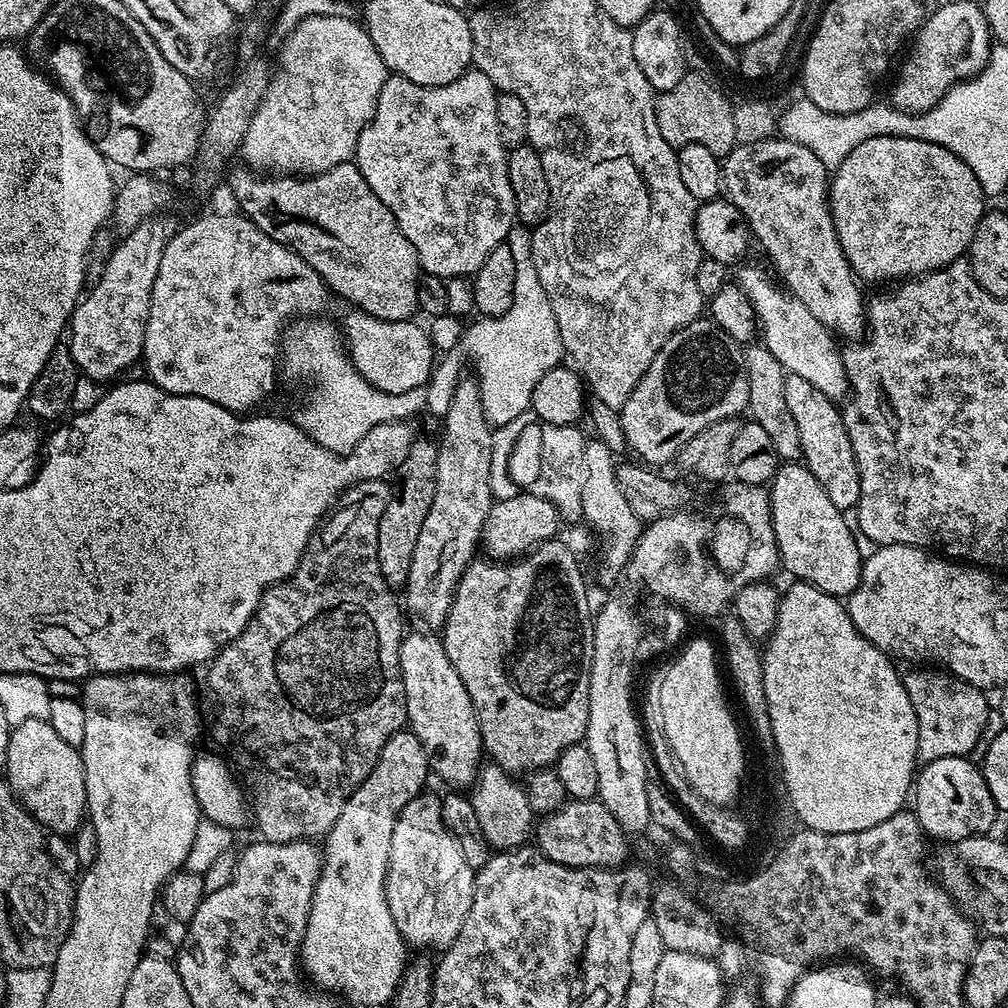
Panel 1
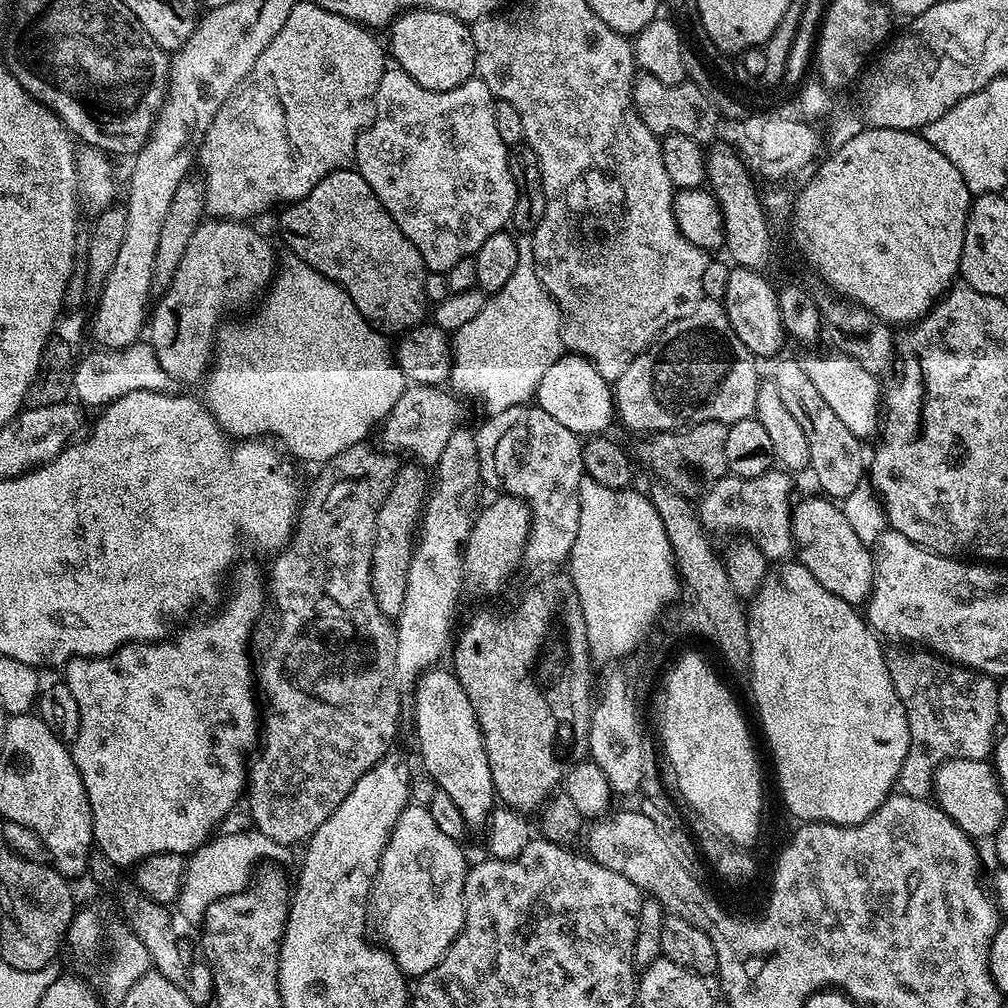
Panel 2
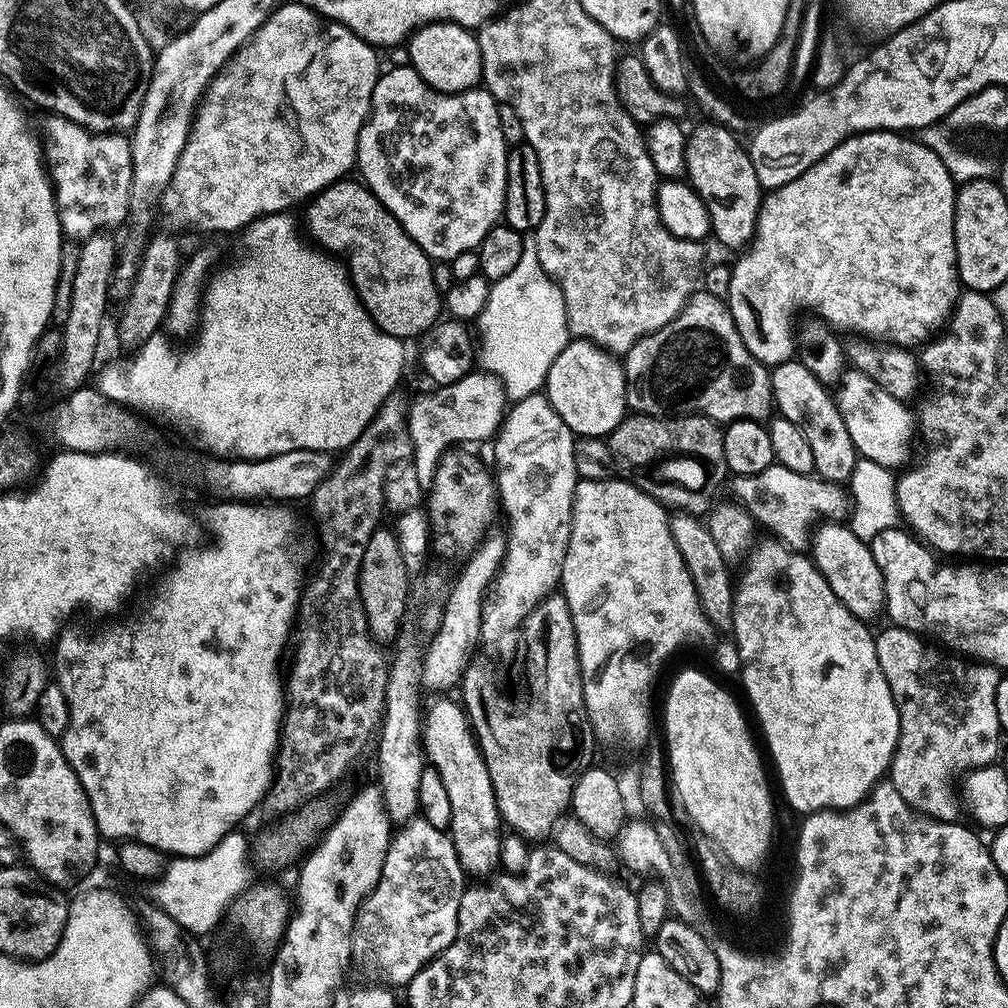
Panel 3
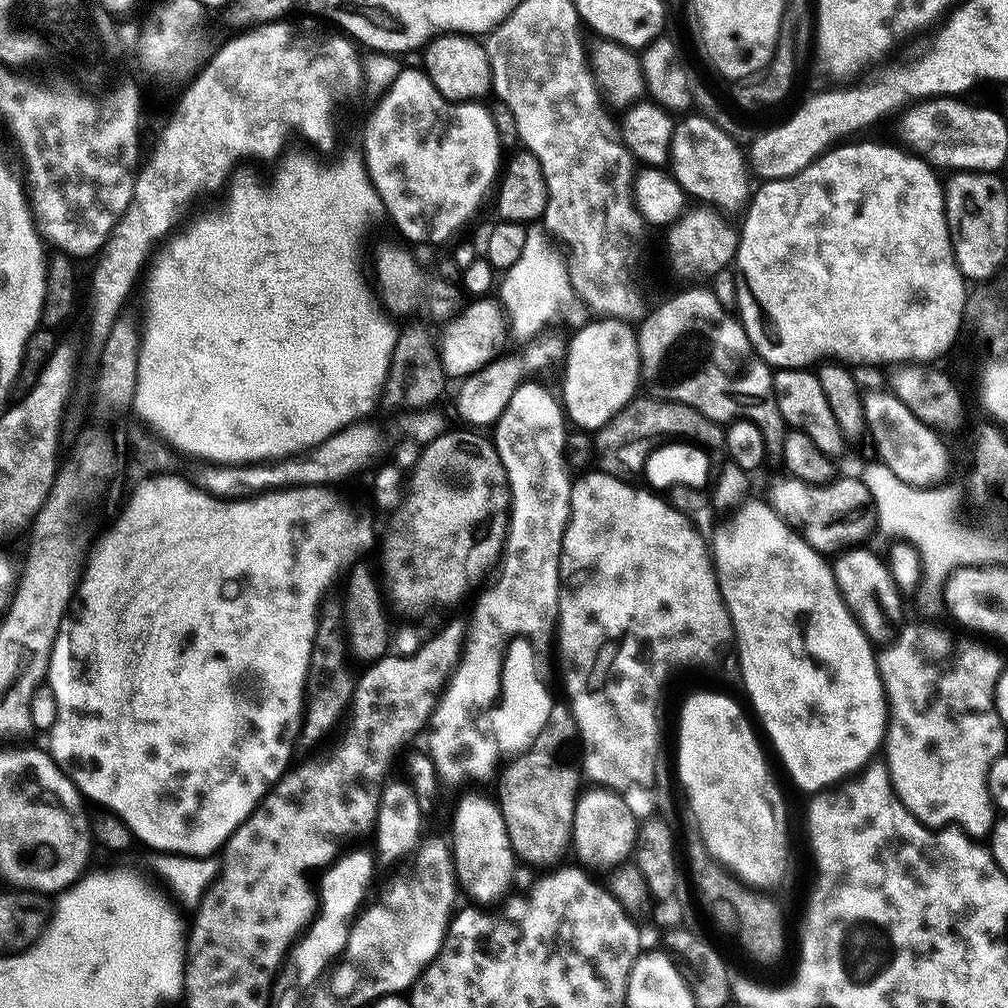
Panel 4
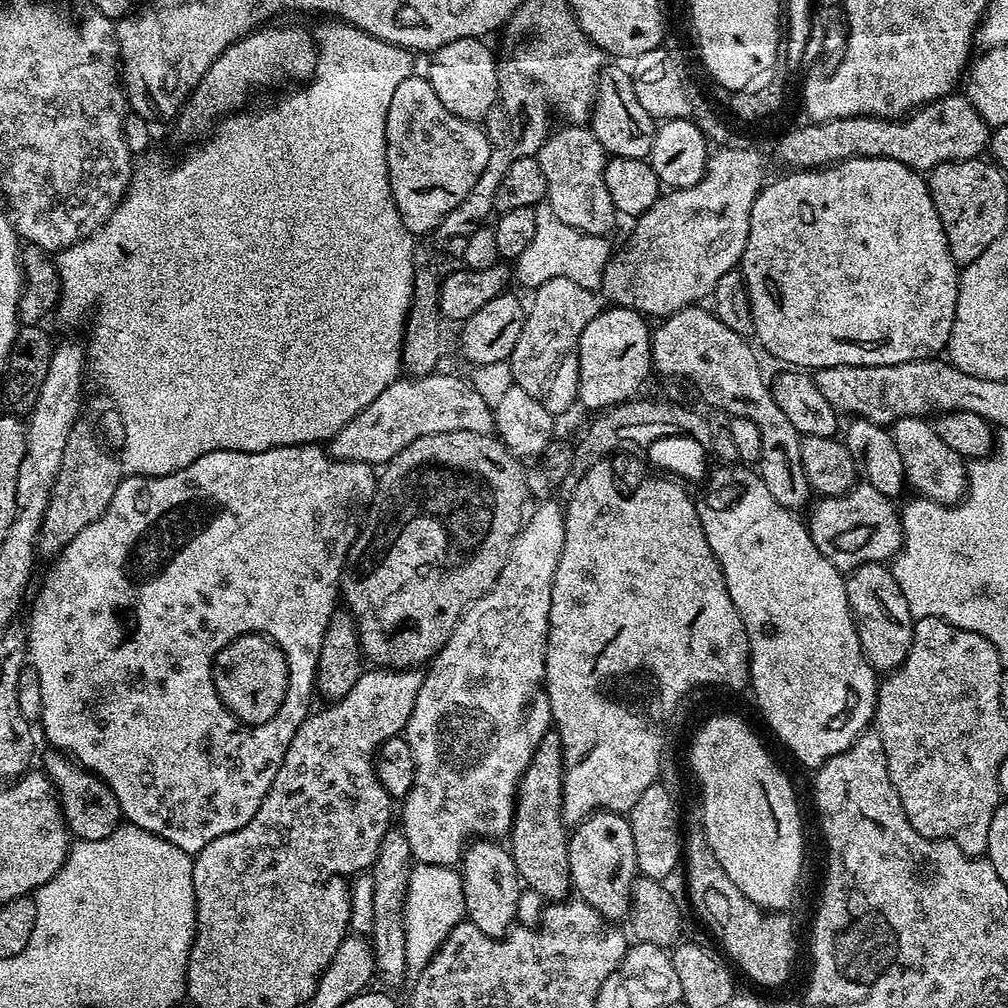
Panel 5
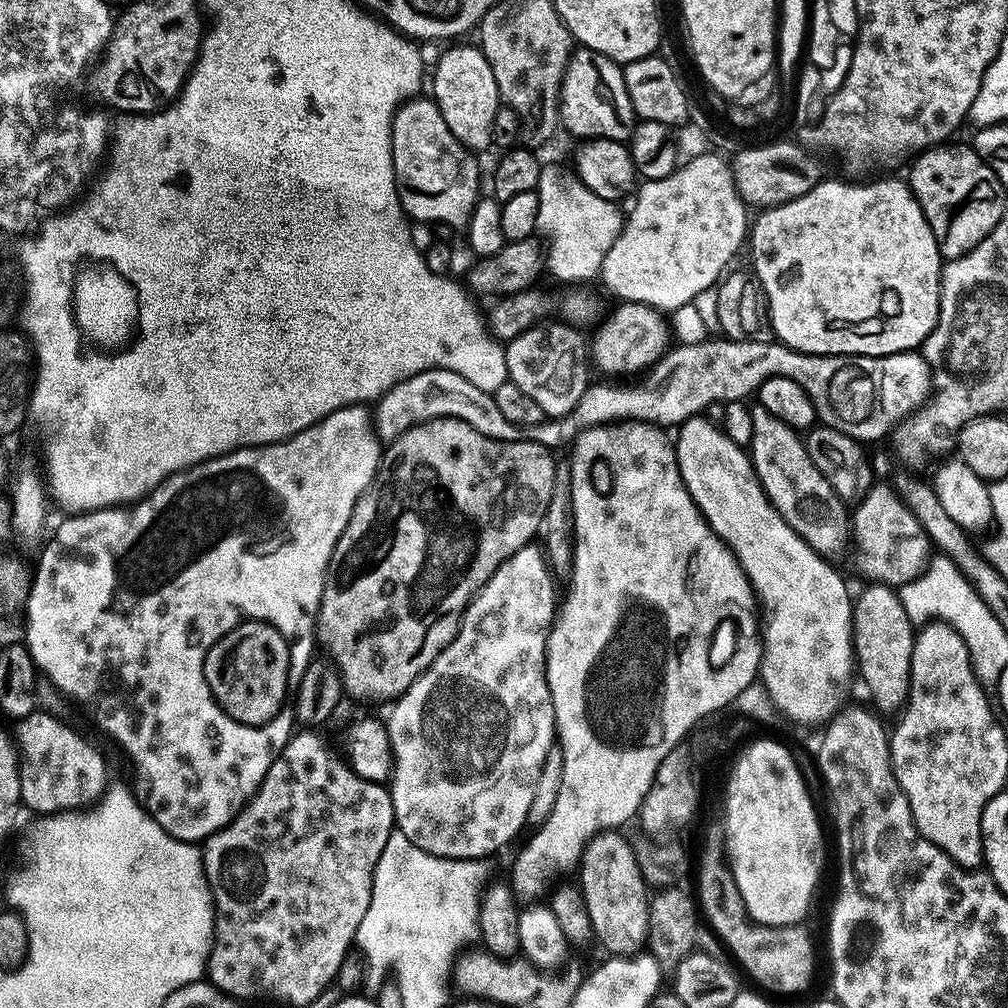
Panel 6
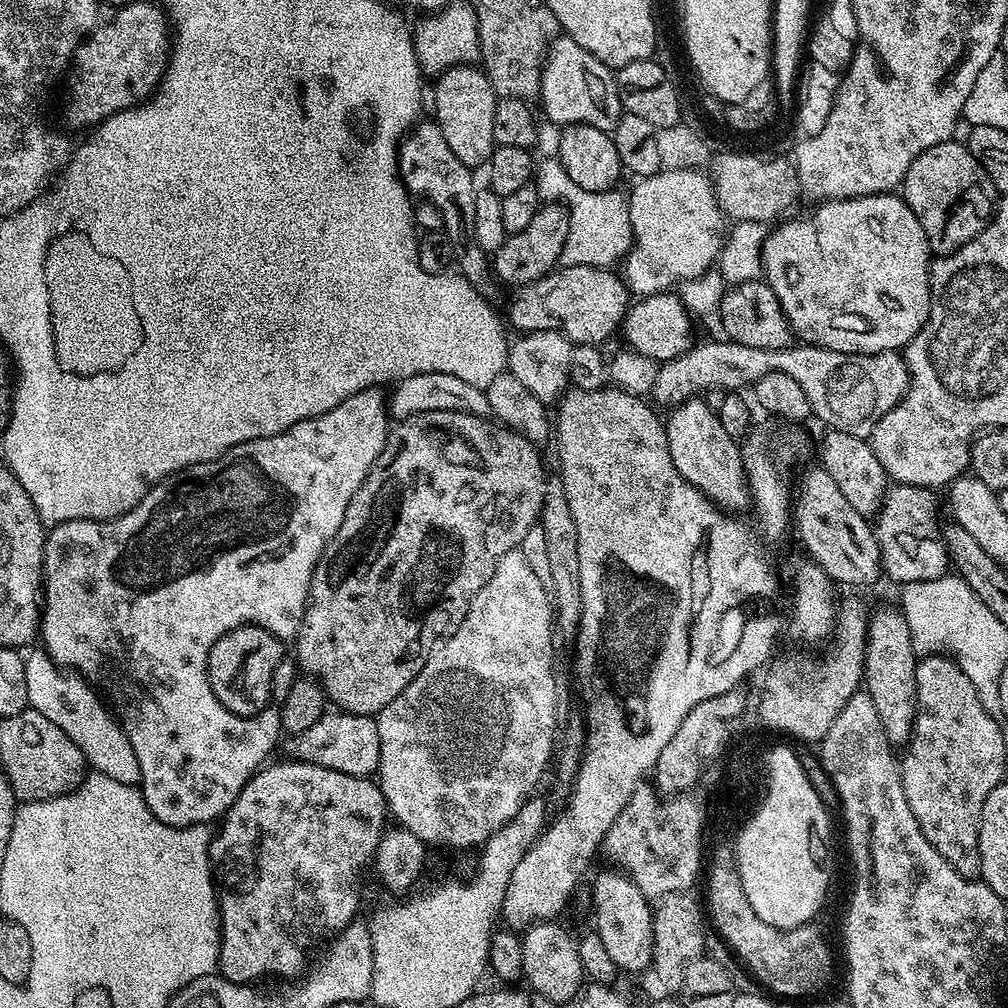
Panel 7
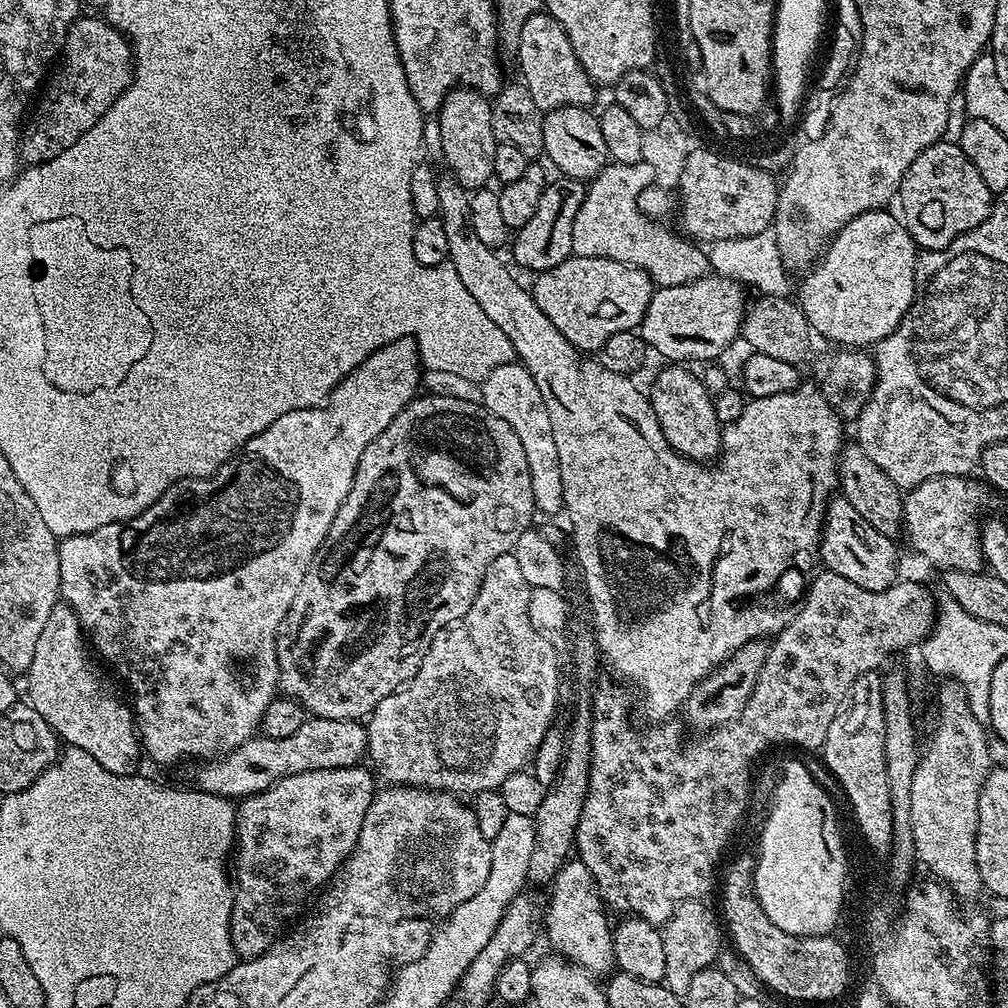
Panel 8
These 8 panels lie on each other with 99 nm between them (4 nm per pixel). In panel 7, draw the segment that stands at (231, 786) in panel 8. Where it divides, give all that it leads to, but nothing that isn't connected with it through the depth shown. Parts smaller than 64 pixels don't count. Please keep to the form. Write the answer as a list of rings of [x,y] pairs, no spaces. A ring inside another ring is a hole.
[[[328,710],[325,711],[322,718],[318,718],[318,722],[314,722],[314,726],[310,726],[310,730],[302,730],[302,734],[291,737],[291,739],[289,739],[287,742],[289,743],[287,755],[293,760],[301,760],[301,762],[303,762],[304,764],[317,764],[318,766],[322,766],[323,768],[338,770],[339,772],[341,772],[342,774],[346,774],[347,776],[362,776],[365,778],[375,777],[380,771],[380,739],[378,738],[378,726],[376,725],[375,719],[370,716],[359,716],[358,714],[354,714],[353,712]]]

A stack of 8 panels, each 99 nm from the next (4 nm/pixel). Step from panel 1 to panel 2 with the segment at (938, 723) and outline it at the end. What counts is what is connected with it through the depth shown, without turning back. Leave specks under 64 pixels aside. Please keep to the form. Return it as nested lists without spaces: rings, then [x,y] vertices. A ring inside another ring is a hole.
[[[889,647],[884,654],[886,670],[890,670],[890,682],[894,682],[906,710],[910,730],[910,746],[902,762],[898,788],[905,796],[927,800],[932,796],[932,776],[947,760],[989,759],[1000,724],[1000,686],[985,672],[953,664],[923,647],[892,647],[896,648]]]

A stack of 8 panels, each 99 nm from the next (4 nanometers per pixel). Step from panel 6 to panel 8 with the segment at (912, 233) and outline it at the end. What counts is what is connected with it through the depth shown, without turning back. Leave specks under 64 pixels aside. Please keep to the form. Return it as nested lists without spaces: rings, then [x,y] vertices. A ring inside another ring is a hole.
[[[877,210],[867,212],[866,214],[858,214],[858,218],[854,218],[850,222],[846,222],[846,226],[842,226],[842,230],[832,243],[824,249],[823,256],[820,257],[818,263],[811,270],[803,273],[804,281],[800,284],[800,296],[798,295],[798,303],[800,309],[806,314],[808,320],[814,321],[814,328],[817,333],[820,332],[828,340],[833,340],[836,346],[875,346],[882,338],[886,338],[894,329],[902,322],[902,318],[912,309],[913,302],[916,301],[916,258],[918,249],[912,240],[912,235],[906,230],[903,219],[899,215],[891,216],[888,210]]]

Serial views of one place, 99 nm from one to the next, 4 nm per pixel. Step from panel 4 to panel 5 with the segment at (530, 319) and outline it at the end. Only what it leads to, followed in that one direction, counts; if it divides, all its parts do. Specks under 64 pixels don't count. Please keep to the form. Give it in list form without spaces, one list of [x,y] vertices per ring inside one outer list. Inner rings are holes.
[[[547,202],[536,205],[535,209],[538,227],[534,229],[530,246],[526,246],[520,259],[515,261],[515,279],[517,276],[528,290],[536,289],[543,280],[559,276],[578,280],[584,288],[595,289],[610,255],[607,239],[604,236],[591,236],[589,232],[579,232],[574,226],[568,226],[558,218],[558,214],[554,214]]]

